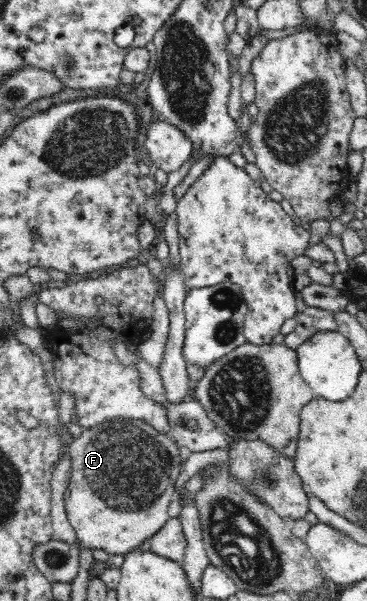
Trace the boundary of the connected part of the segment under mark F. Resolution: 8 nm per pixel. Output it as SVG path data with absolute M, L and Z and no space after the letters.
M112 419L94 429L84 429L82 435L69 444L69 456L73 472L65 493L65 510L84 546L102 549L110 555L127 555L168 522L168 506L181 474L180 450L171 435L156 431L144 421Z

